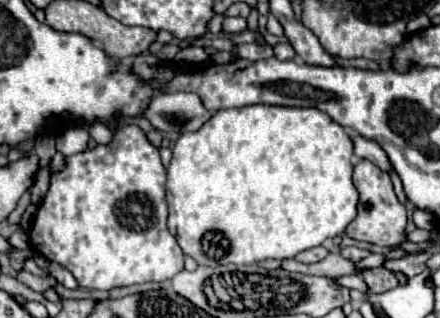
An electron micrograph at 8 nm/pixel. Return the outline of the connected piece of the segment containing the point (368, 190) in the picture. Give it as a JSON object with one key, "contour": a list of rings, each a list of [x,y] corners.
{"contour":[[[360,160],[354,166],[354,184],[360,192],[360,202],[358,202],[358,216],[348,224],[346,228],[346,236],[360,240],[360,242],[370,242],[376,246],[400,246],[406,240],[404,228],[406,228],[406,208],[398,202],[394,190],[392,190],[392,182],[388,172],[382,172],[380,168],[376,168],[372,162],[368,160]]]}

